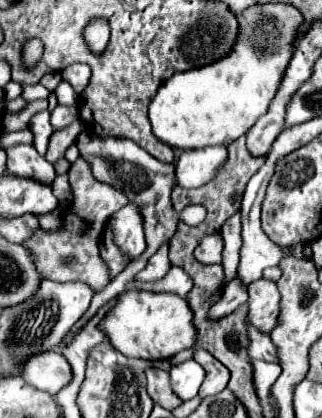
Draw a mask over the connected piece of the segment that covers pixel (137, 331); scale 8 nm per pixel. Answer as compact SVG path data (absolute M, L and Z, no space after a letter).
M128 290L120 294L120 302L104 314L98 330L106 334L110 344L128 358L162 360L176 352L194 346L196 330L192 326L192 310L184 298L168 292L140 292Z

